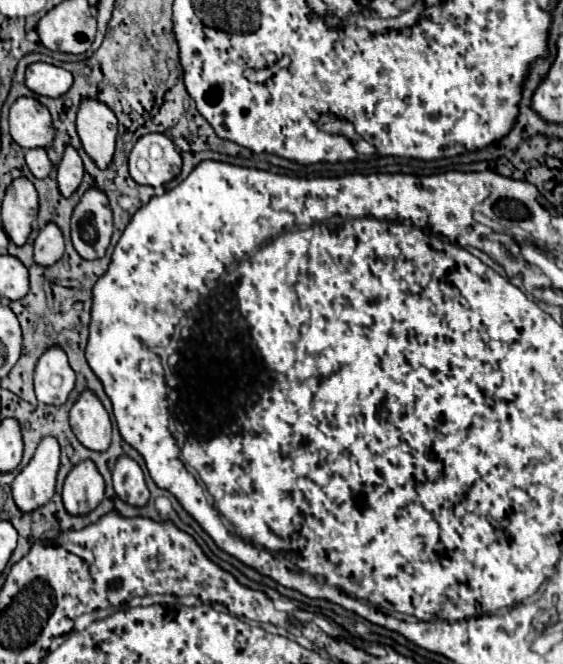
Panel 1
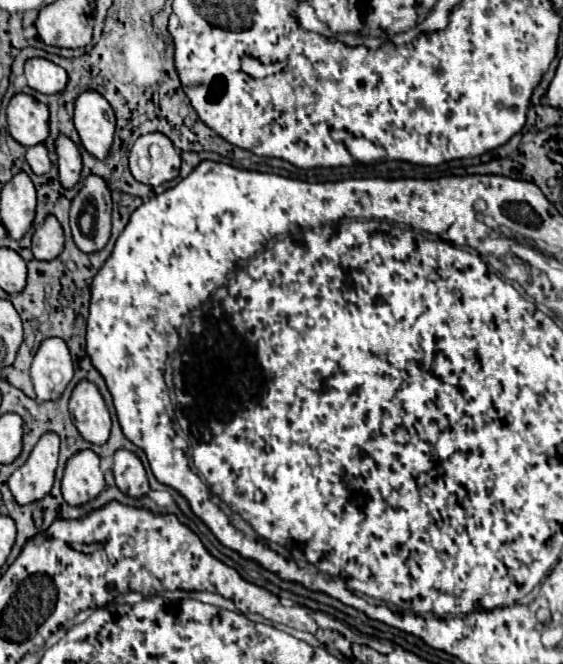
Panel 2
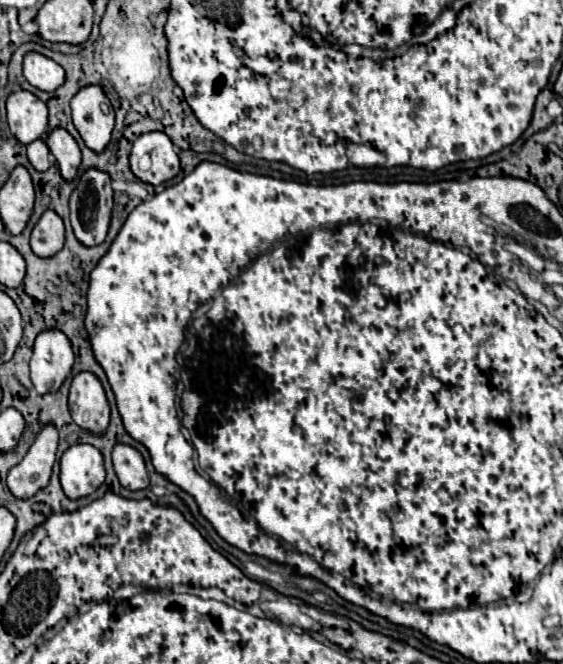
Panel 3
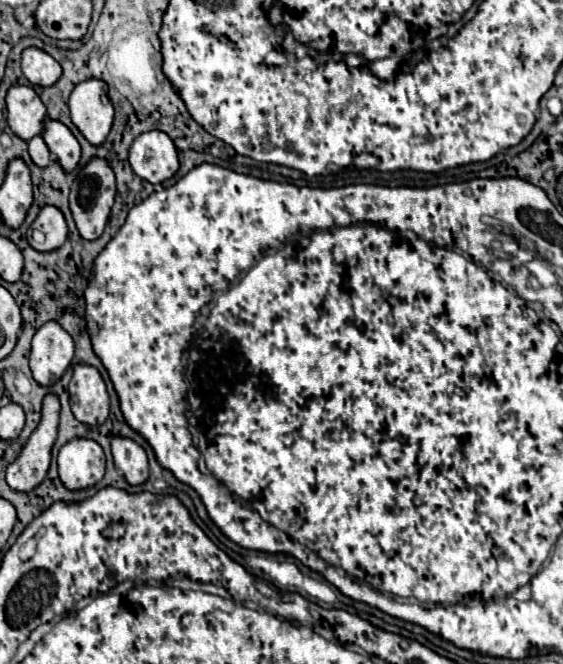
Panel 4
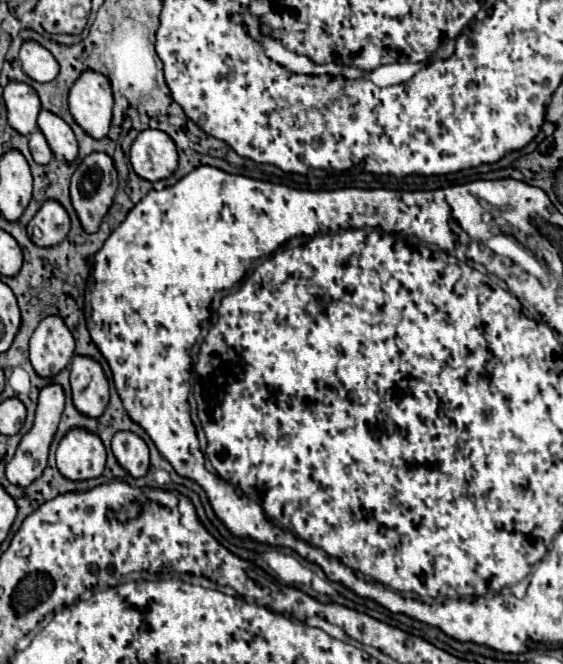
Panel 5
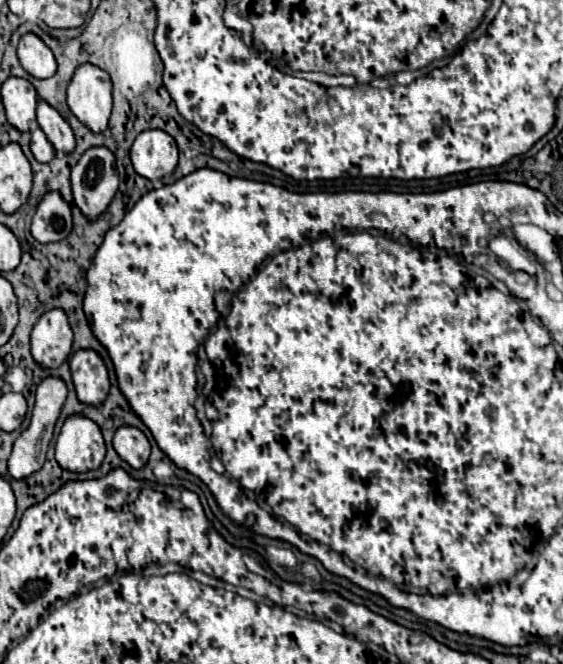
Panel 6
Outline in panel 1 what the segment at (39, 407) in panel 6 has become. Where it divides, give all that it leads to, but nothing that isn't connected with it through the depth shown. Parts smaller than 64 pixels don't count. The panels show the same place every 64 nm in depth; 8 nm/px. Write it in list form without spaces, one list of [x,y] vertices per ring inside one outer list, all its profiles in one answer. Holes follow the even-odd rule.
[[[44,438],[30,464],[16,476],[12,496],[22,512],[34,512],[54,496],[60,448],[54,438]]]

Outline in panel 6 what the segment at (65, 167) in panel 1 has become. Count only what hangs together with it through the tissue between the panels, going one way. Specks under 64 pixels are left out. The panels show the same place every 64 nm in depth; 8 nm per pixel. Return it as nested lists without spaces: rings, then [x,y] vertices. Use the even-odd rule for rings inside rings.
[[[40,100],[36,116],[38,116],[38,126],[42,128],[42,132],[46,134],[46,138],[50,140],[56,152],[64,152],[64,154],[74,152],[76,140],[74,140],[72,128],[52,106]]]

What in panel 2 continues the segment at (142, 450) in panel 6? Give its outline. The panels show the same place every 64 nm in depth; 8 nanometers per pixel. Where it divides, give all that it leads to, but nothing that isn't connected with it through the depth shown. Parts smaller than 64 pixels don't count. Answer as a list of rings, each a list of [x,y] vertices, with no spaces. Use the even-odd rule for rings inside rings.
[[[118,450],[114,456],[112,472],[120,492],[128,494],[130,498],[144,498],[150,492],[146,470],[136,454],[128,450]]]

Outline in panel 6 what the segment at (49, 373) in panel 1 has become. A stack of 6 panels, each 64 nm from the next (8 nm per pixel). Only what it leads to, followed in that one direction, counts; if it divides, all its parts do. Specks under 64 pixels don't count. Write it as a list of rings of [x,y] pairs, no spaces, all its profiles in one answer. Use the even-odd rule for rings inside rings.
[[[60,310],[46,312],[34,326],[30,336],[30,352],[36,364],[54,370],[64,364],[72,352],[72,330],[68,318]]]

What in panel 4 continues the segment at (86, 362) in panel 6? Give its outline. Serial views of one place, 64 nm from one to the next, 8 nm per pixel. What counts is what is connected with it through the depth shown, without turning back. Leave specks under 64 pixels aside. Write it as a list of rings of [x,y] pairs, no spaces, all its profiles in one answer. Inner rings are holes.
[[[78,364],[68,386],[72,414],[78,422],[100,426],[108,418],[108,392],[100,372],[92,366]]]

